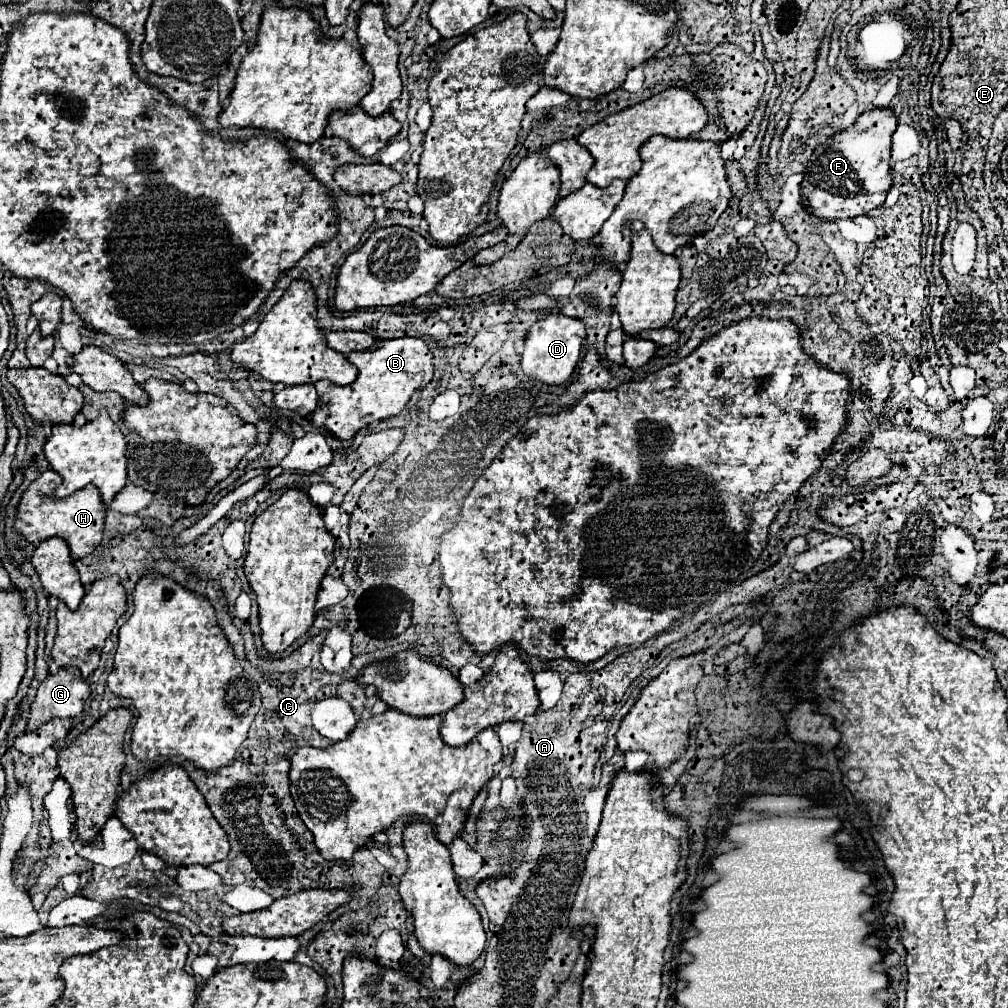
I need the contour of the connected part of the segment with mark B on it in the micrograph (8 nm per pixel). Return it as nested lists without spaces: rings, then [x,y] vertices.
[[[388,339],[380,341],[376,347],[364,351],[352,351],[348,361],[358,367],[358,379],[346,387],[332,385],[330,381],[318,381],[318,407],[312,413],[312,425],[324,427],[342,441],[352,439],[362,427],[376,419],[386,419],[398,415],[412,393],[422,389],[432,379],[432,351],[424,339]]]

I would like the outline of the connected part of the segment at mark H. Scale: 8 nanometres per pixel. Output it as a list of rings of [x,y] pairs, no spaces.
[[[48,469],[26,489],[26,493],[20,499],[18,513],[16,513],[16,531],[22,533],[30,543],[36,543],[36,545],[50,537],[60,537],[68,543],[72,559],[82,559],[90,555],[102,541],[106,505],[100,497],[100,491],[92,485],[76,491],[74,495],[66,499],[54,499],[52,493],[60,483],[62,483],[60,475]]]

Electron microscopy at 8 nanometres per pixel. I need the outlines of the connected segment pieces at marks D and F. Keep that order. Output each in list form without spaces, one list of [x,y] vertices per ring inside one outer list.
[[[548,313],[530,327],[520,365],[530,377],[540,379],[542,383],[548,385],[560,385],[572,375],[580,359],[580,347],[584,337],[586,337],[586,329],[584,323],[580,323],[580,319],[572,319],[562,313]]]
[[[890,107],[864,111],[856,123],[836,133],[826,145],[814,151],[802,181],[802,203],[808,213],[820,219],[848,219],[866,215],[886,201],[892,187],[890,145],[898,119]]]

